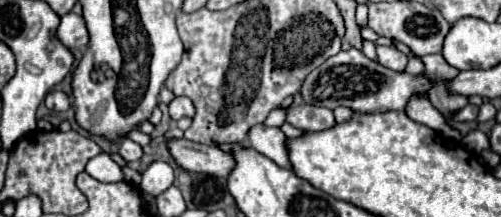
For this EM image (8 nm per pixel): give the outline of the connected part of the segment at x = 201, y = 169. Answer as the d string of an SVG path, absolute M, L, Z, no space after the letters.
M173 139L167 143L175 161L191 173L207 173L215 177L227 177L235 169L231 151L223 151L213 145L201 145L187 139Z

